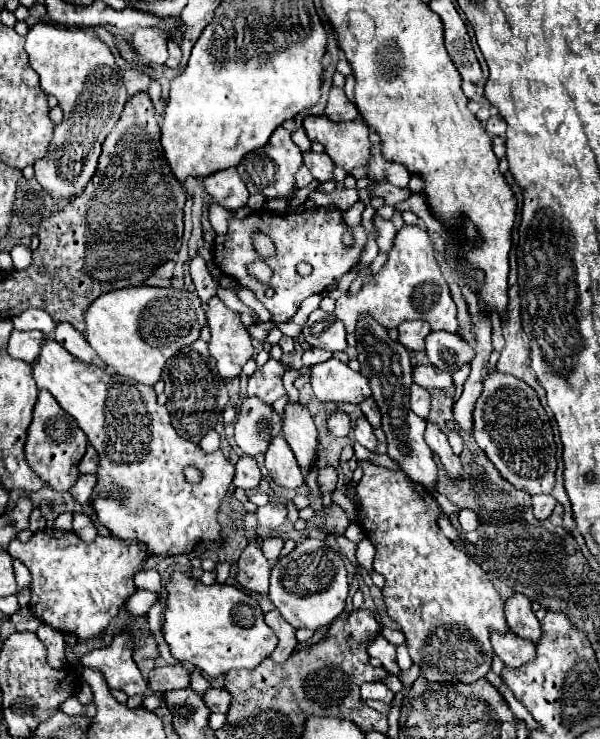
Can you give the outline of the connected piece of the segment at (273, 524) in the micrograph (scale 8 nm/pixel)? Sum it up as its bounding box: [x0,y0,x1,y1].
[256,502,288,528]

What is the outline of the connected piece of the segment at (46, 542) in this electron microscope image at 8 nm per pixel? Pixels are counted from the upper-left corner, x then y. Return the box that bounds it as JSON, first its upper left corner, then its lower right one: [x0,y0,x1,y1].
[8,528,146,640]

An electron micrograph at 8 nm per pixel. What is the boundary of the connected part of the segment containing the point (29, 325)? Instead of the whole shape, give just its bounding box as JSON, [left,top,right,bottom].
[14,308,56,336]

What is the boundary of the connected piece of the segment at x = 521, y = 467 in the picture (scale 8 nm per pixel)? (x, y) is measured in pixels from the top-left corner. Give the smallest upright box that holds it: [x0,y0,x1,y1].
[474,372,556,494]

